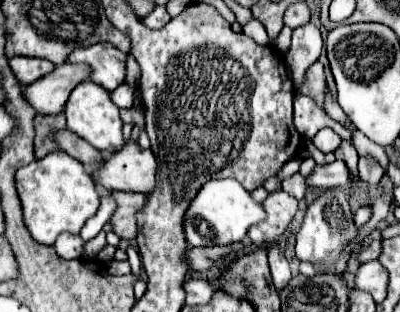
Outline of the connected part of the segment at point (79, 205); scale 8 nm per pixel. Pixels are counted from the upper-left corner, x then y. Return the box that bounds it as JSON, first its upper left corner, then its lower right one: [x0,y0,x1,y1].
[16,152,100,244]

